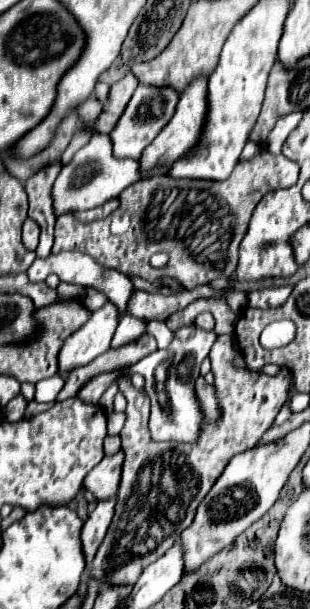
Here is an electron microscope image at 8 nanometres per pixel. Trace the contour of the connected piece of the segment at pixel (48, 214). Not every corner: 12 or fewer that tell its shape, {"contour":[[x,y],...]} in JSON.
{"contour":[[54,161],[24,183],[28,217],[42,229],[38,257],[52,251],[56,215],[52,185],[62,163]]}

